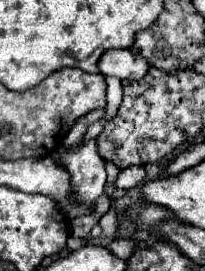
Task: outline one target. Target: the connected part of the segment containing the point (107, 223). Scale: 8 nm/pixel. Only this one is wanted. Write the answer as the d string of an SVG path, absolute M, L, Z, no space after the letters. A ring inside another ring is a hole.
M109 209L102 218L100 219L99 225L102 228L102 236L104 237L114 237L117 231L118 219L117 219L117 209Z

